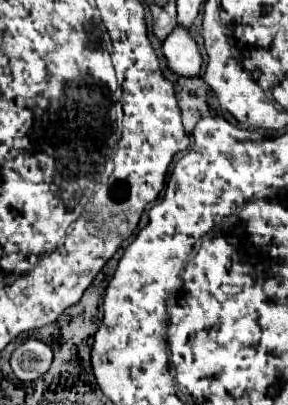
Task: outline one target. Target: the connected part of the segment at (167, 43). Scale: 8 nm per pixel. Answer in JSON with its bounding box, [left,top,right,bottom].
[163,25,201,77]

